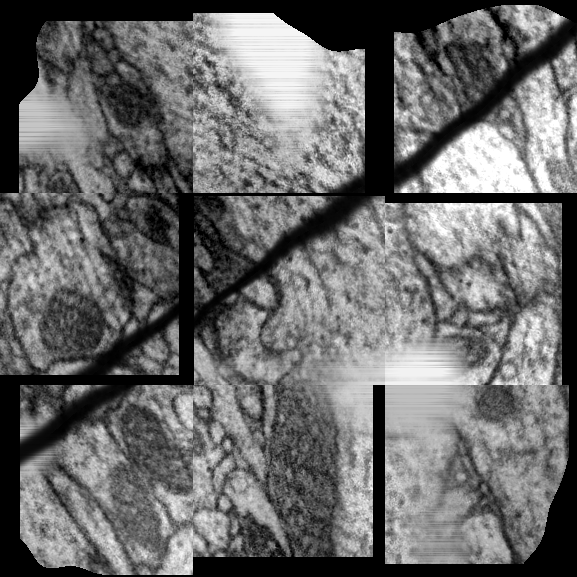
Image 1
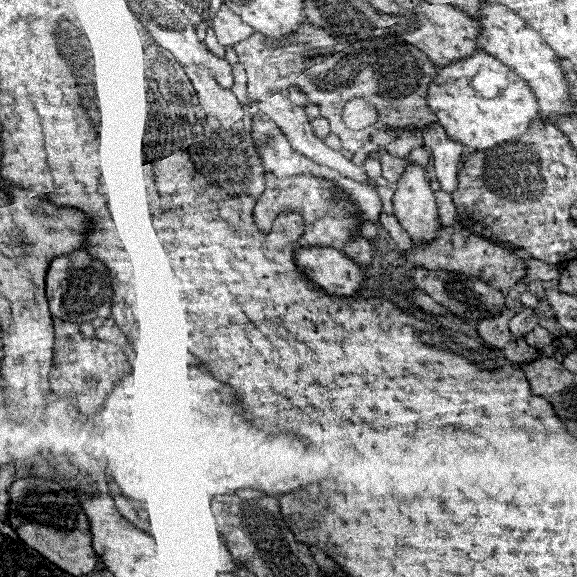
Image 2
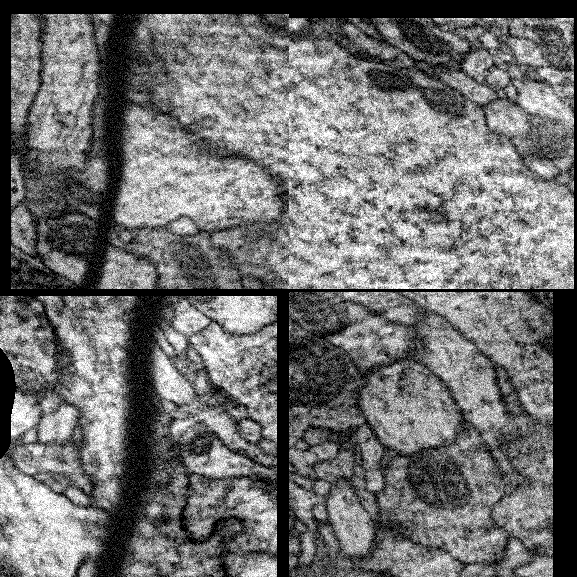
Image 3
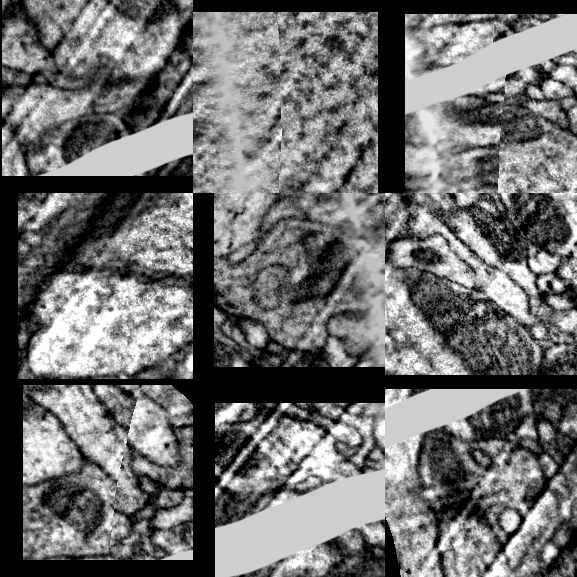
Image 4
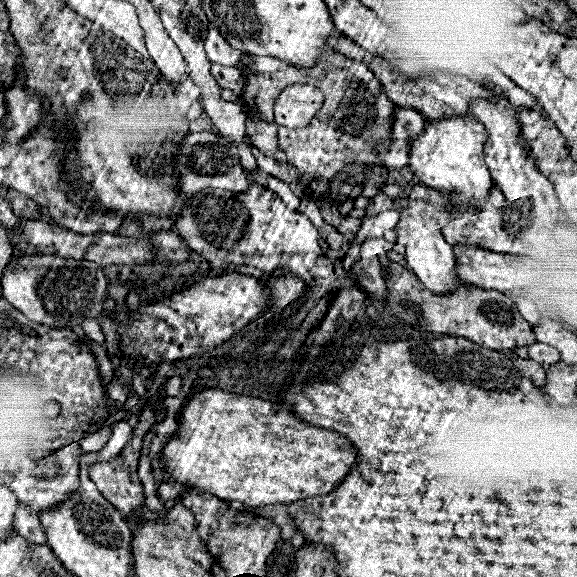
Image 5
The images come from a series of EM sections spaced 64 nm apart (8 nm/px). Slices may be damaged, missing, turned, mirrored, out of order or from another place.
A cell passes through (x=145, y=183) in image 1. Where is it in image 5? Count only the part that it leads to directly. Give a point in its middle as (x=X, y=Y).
(x=544, y=354)

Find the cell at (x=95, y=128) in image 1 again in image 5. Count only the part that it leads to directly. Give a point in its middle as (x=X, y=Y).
(x=550, y=331)

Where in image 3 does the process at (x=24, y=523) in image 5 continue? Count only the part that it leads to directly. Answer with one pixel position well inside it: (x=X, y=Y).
(x=21, y=226)

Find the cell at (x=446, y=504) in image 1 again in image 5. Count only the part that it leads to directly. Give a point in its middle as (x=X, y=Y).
(x=25, y=109)

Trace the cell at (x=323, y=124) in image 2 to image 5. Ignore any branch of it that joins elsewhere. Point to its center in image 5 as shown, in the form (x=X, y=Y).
(x=264, y=136)

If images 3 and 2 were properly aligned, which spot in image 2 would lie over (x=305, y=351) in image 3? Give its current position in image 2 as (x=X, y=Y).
(x=384, y=52)

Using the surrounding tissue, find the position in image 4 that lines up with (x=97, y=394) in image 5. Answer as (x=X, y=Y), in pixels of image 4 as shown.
(x=549, y=490)

